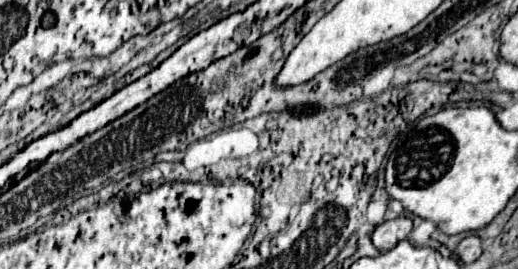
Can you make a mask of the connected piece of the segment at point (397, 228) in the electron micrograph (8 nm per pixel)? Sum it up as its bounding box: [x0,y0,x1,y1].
[372,217,412,251]

